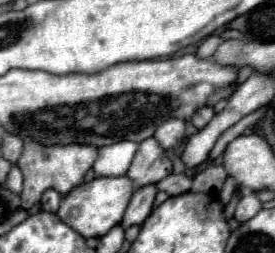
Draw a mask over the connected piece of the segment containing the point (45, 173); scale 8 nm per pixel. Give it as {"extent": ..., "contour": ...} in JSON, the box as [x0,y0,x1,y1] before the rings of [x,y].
{"extent":[17,139,97,209],"contour":[[[25,139],[23,153],[17,161],[17,165],[23,171],[25,183],[21,193],[21,209],[31,209],[35,203],[39,203],[41,193],[47,189],[55,189],[61,195],[67,195],[73,187],[83,183],[85,173],[91,169],[97,155],[97,147],[83,147],[81,143],[69,143],[67,147],[55,145],[55,147],[43,147],[43,143],[35,143],[35,139]]]}

